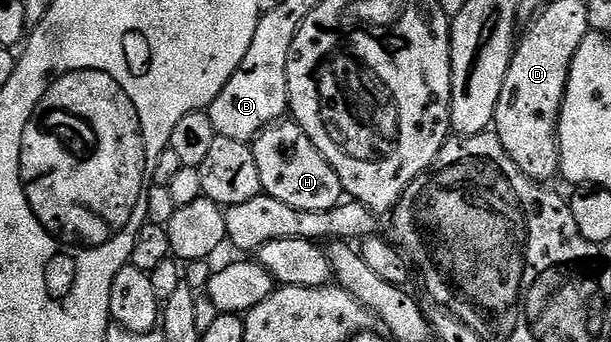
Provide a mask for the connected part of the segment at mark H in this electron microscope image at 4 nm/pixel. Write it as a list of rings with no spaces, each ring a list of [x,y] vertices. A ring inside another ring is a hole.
[[[284,118],[264,128],[255,137],[253,147],[263,192],[277,198],[277,202],[285,202],[293,210],[333,210],[344,203],[343,183],[337,178],[337,170],[294,119]]]

